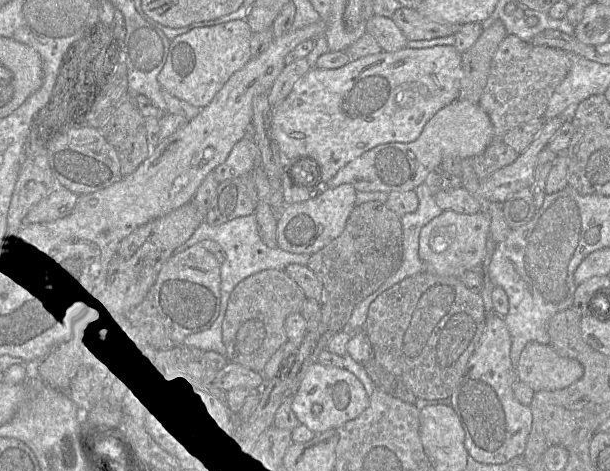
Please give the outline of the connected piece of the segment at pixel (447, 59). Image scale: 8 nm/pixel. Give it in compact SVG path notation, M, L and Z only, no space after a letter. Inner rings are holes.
M434 46L424 49L405 47L395 52L382 51L378 54L351 59L349 63L337 69L321 69L318 67L310 69L308 73L295 83L292 91L282 103L271 107L271 134L272 139L277 143L279 151L282 154L284 172L287 172L288 164L293 163L296 159L309 158L311 162L305 162L306 165L312 168L308 173L308 179L318 178L318 180L315 183L302 181L300 184L324 189L326 188L327 182L329 182L342 167L363 153L386 143L410 143L415 141L420 136L426 123L440 109L458 100L461 80L461 60L462 54L459 53L454 46Z

